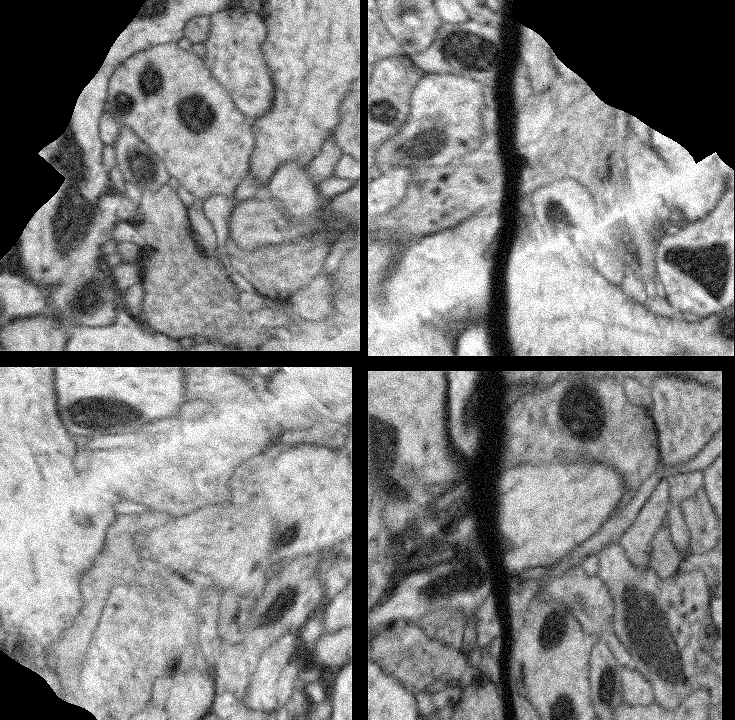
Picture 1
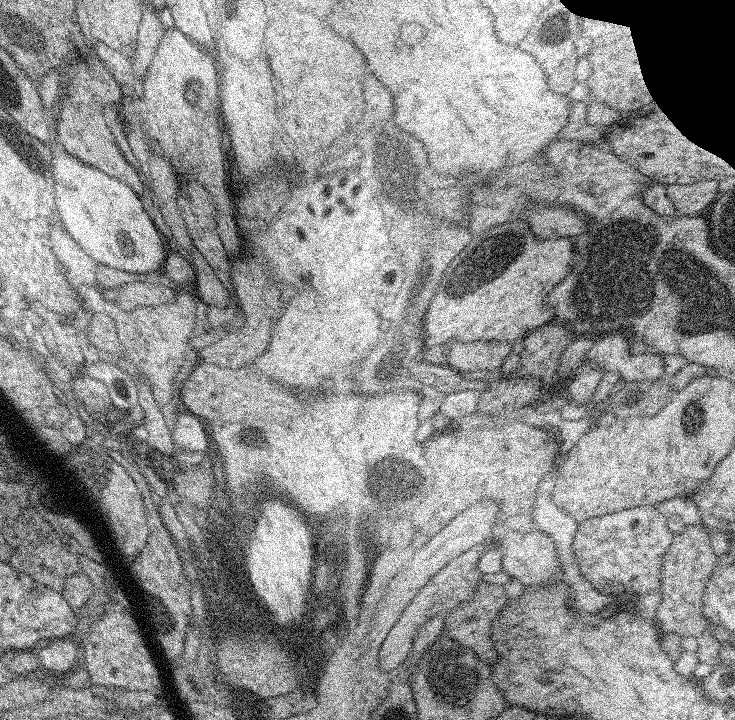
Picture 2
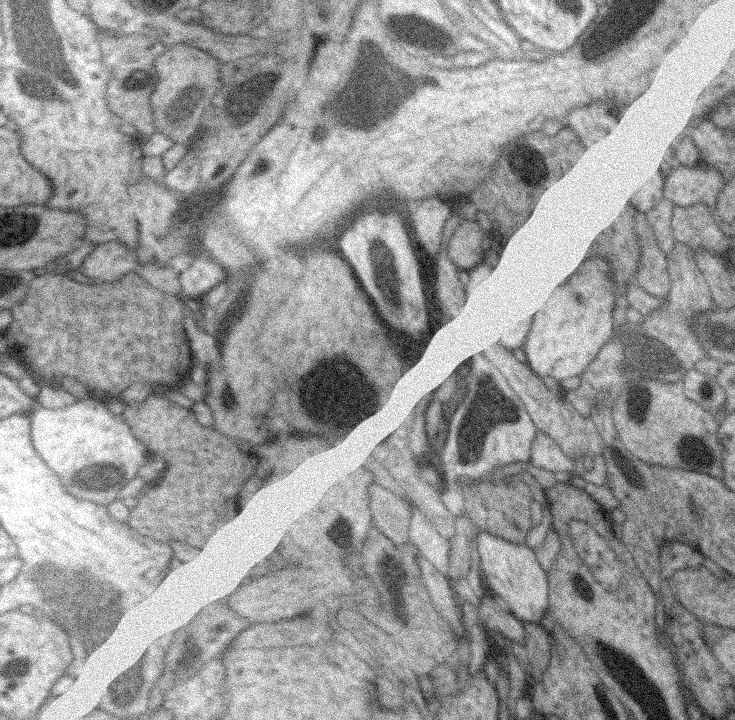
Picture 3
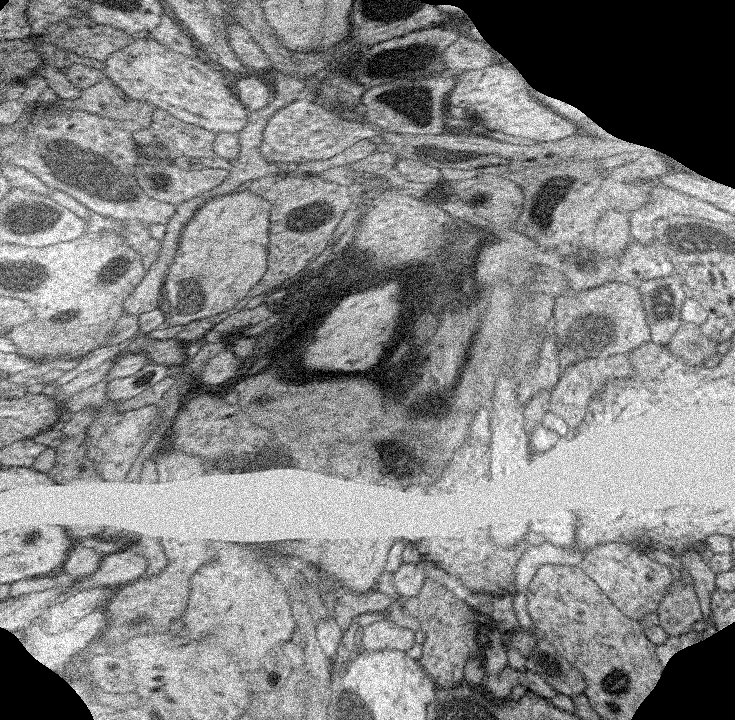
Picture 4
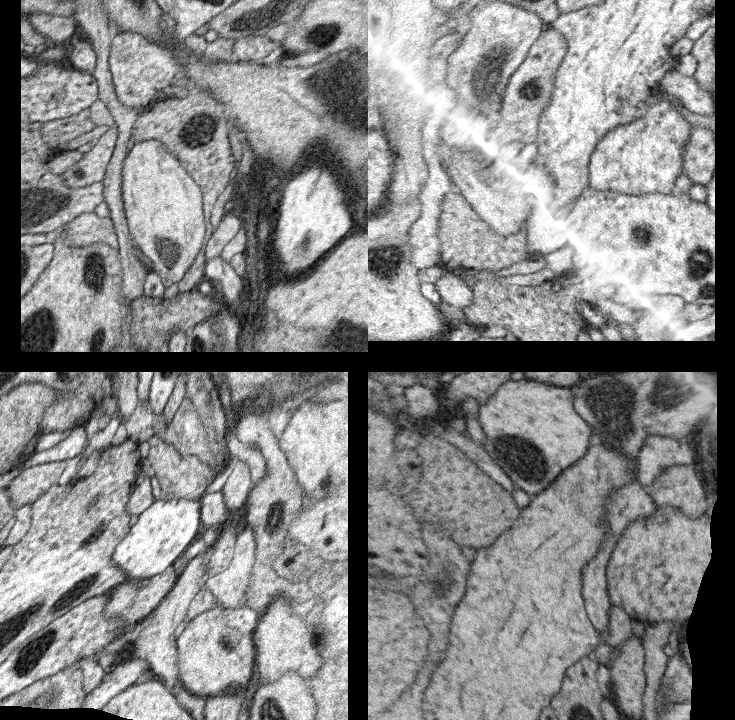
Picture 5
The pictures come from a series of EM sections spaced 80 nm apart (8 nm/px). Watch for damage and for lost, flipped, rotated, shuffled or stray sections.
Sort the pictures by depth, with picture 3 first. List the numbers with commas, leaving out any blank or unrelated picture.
3, 1, 5, 4, 2

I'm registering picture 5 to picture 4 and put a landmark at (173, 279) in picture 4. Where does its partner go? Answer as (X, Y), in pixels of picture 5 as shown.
(144, 239)

